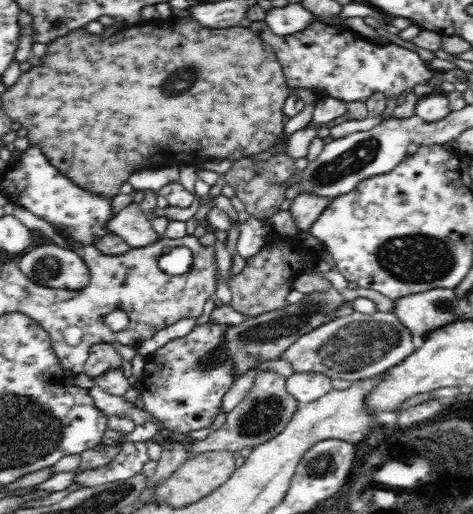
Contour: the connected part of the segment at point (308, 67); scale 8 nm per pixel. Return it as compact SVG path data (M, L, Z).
M267 20L252 21L249 28L272 46L290 94L298 89L308 89L318 100L328 97L346 103L366 103L374 93L383 93L386 101L390 98L398 100L414 93L416 85L428 85L436 75L414 51L398 45L378 47L370 41L362 41L350 29L340 25L327 26L315 20L292 36L275 35Z

